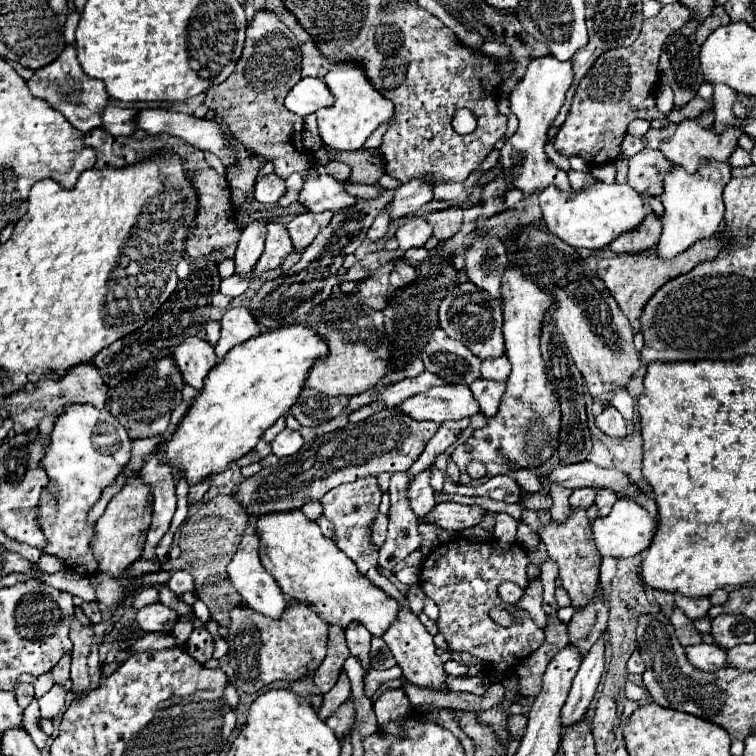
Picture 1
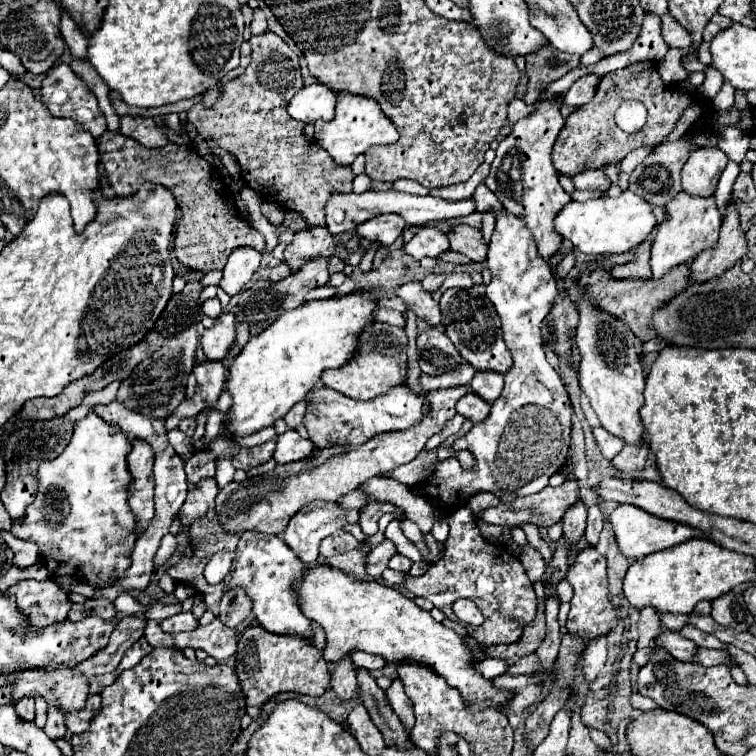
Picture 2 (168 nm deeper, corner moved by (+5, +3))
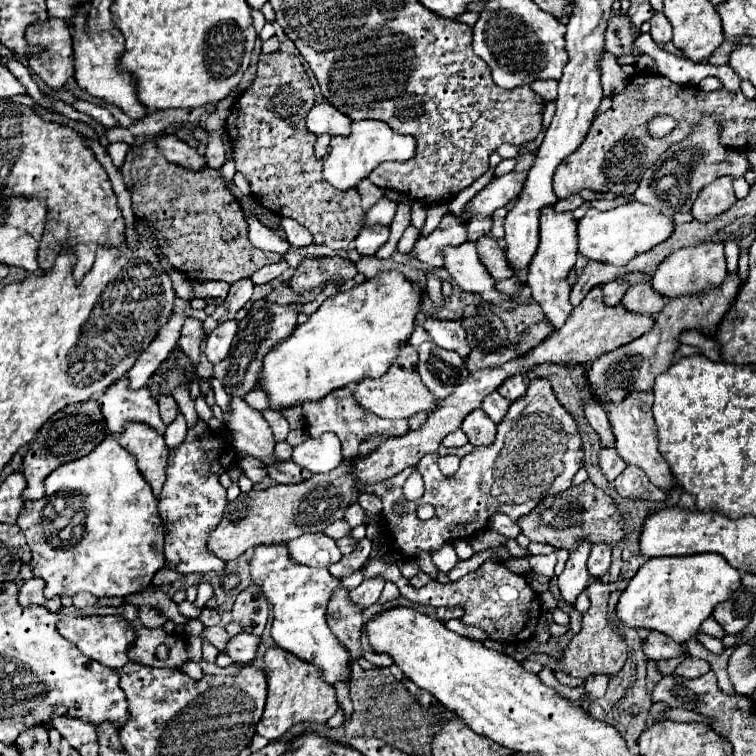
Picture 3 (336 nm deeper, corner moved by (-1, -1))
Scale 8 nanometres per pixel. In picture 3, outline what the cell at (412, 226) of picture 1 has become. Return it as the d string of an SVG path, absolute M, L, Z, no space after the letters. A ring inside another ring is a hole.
M464 242L462 246L444 250L444 268L452 280L464 290L476 294L482 302L500 306L502 310L512 310L514 304L510 296L496 290L496 282L486 272L486 266L480 262L476 242Z

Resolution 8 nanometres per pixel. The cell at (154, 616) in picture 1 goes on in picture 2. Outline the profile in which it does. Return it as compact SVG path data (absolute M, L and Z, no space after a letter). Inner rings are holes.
M180 612L180 614L174 614L174 616L168 616L168 618L160 620L160 628L168 634L186 632L186 630L198 628L198 620L192 616L192 612Z

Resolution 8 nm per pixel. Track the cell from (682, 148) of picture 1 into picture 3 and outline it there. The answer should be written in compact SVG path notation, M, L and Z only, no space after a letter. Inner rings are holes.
M722 176L700 192L698 200L694 202L692 216L702 224L710 222L712 218L730 210L734 202L736 202L736 196L732 190L732 180L728 176Z

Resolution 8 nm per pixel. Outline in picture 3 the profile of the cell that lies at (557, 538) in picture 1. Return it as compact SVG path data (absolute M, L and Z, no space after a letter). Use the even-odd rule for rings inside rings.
M594 580L588 588L586 588L588 596L590 596L590 610L584 614L582 618L582 628L580 632L572 638L572 642L568 644L568 648L564 650L564 656L560 660L554 660L548 654L534 654L532 660L544 664L550 670L562 670L568 672L570 676L582 678L586 680L588 676L596 676L596 674L604 674L604 676L614 676L618 674L624 664L626 664L626 644L622 640L622 636L618 636L612 630L612 624L608 622L608 596L610 596L610 584L604 584L600 580Z

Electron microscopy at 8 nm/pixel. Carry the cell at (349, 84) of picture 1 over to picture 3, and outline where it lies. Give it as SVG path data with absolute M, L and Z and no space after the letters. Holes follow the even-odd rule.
M360 120L352 122L352 134L342 138L334 136L330 142L330 150L324 156L324 180L330 182L338 190L356 188L368 174L378 168L382 162L406 162L416 156L416 140L412 136L396 134L386 122L380 120Z

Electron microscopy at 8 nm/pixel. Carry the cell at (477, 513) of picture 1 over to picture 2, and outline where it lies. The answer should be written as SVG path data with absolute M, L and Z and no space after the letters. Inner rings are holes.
M566 480L562 486L544 490L516 498L514 502L500 502L498 506L488 508L488 512L480 512L476 520L500 526L520 526L522 522L532 522L534 526L550 526L564 516L564 510L580 498L578 480Z

